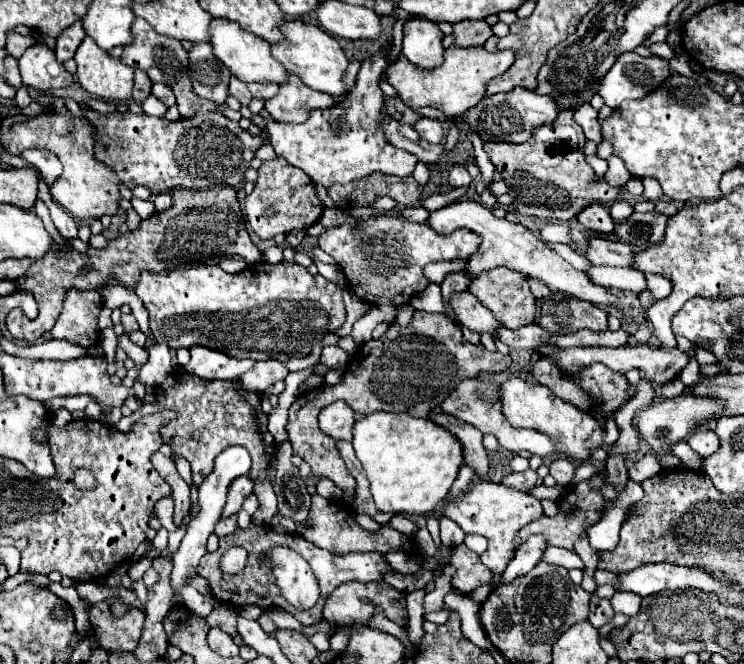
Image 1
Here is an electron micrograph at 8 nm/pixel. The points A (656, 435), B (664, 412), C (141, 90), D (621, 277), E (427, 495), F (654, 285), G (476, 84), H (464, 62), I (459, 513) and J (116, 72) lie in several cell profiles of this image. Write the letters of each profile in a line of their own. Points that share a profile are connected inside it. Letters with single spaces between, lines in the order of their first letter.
A B
C
D
E
F
G H
I
J

